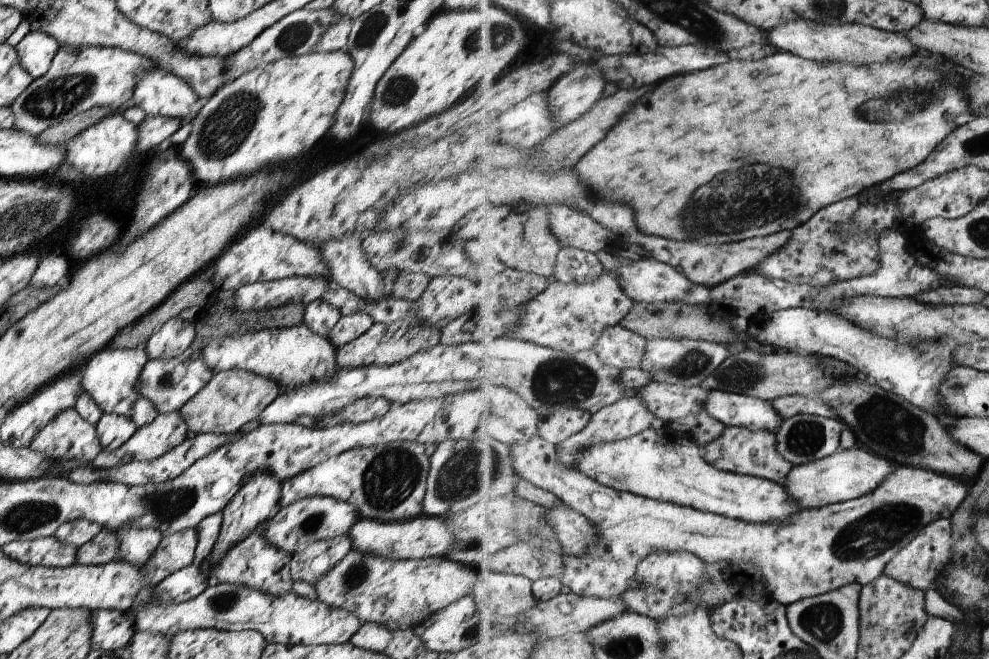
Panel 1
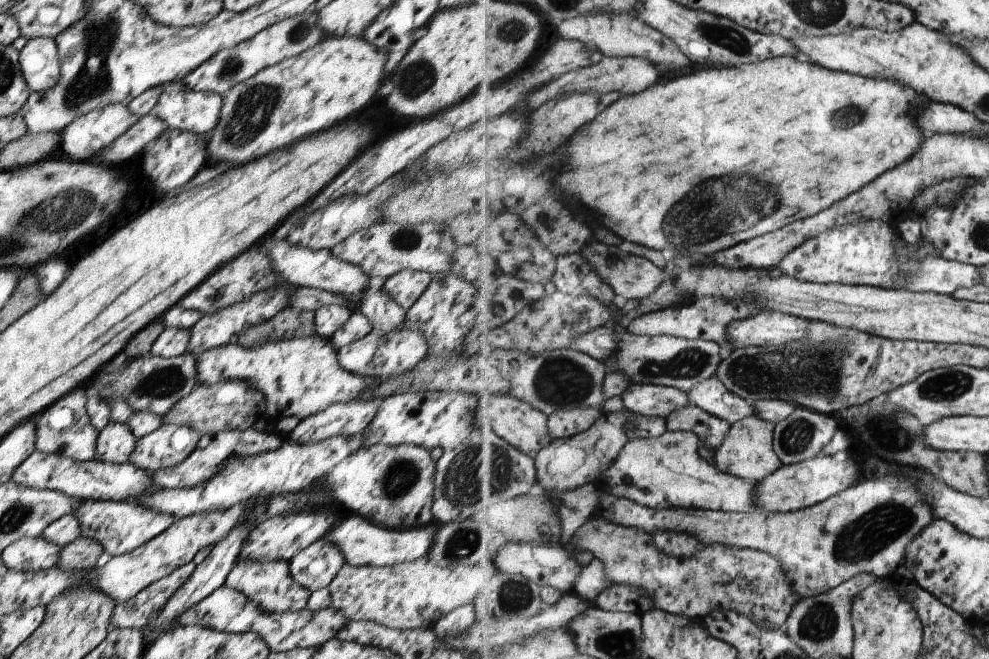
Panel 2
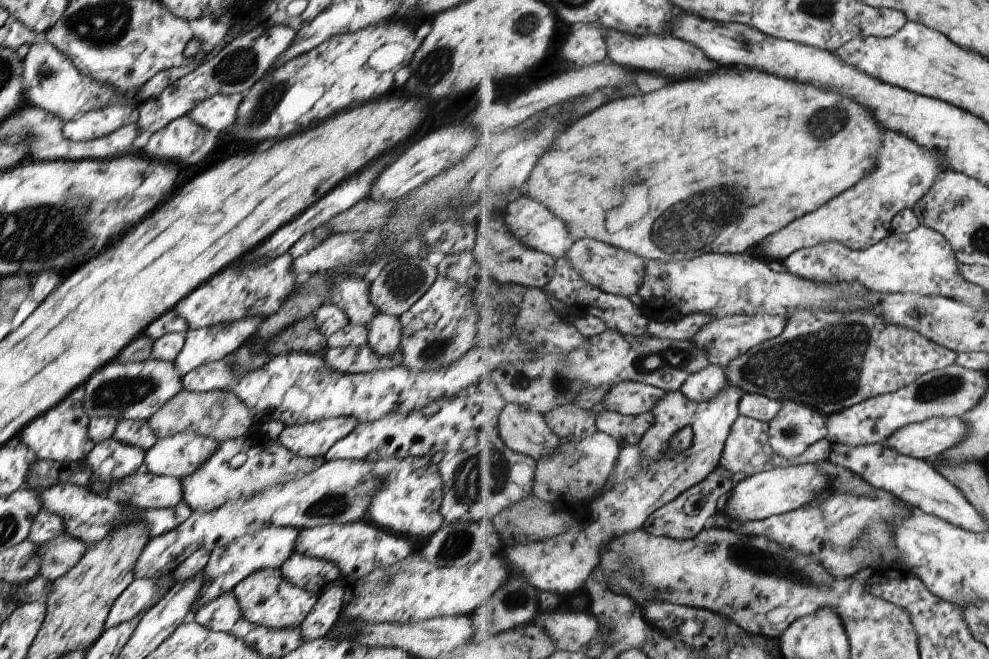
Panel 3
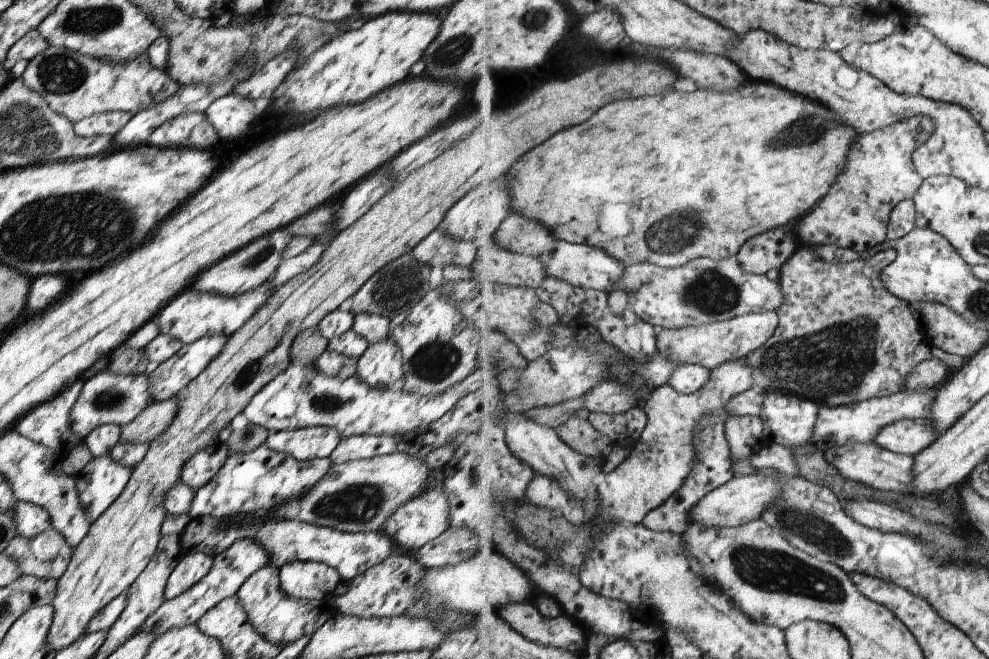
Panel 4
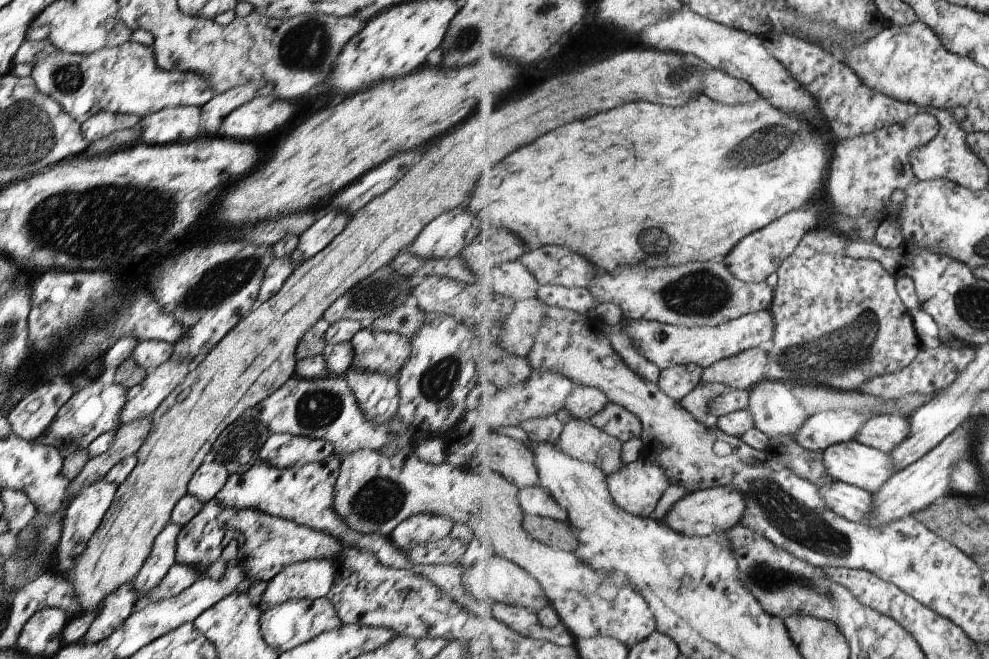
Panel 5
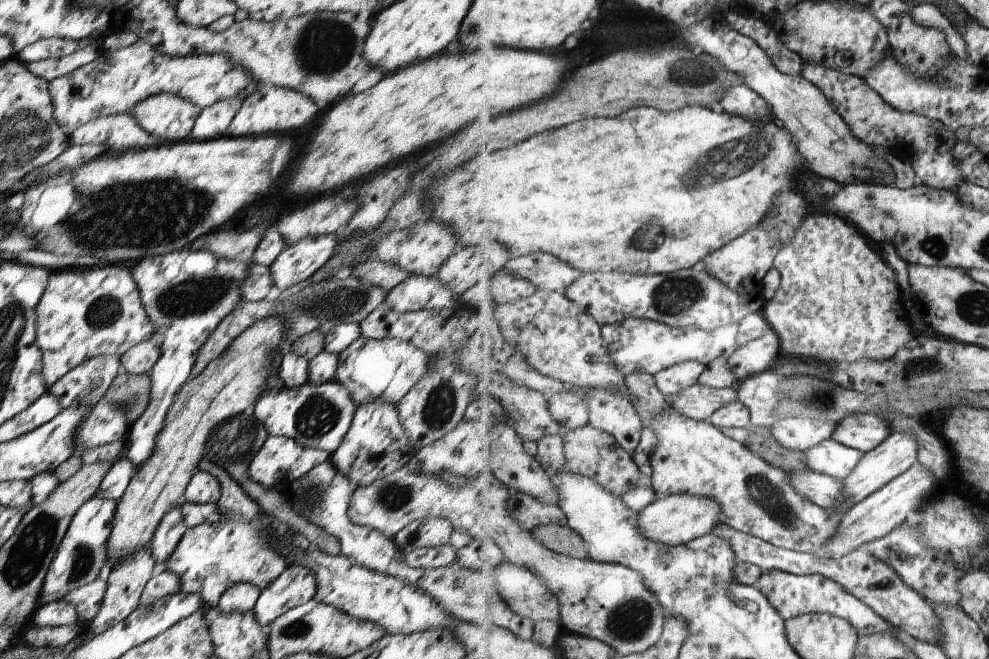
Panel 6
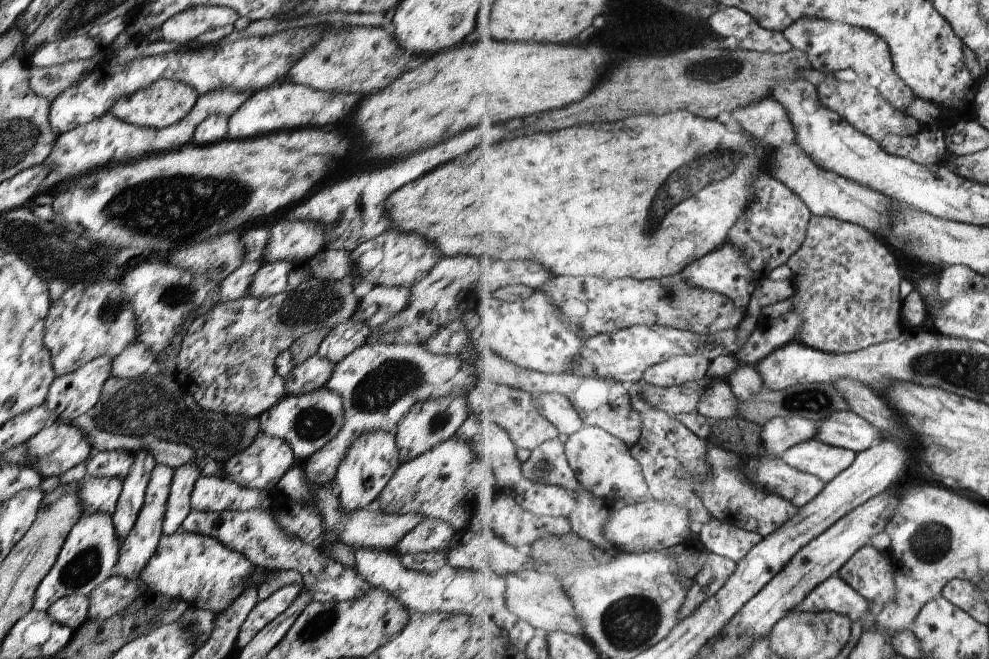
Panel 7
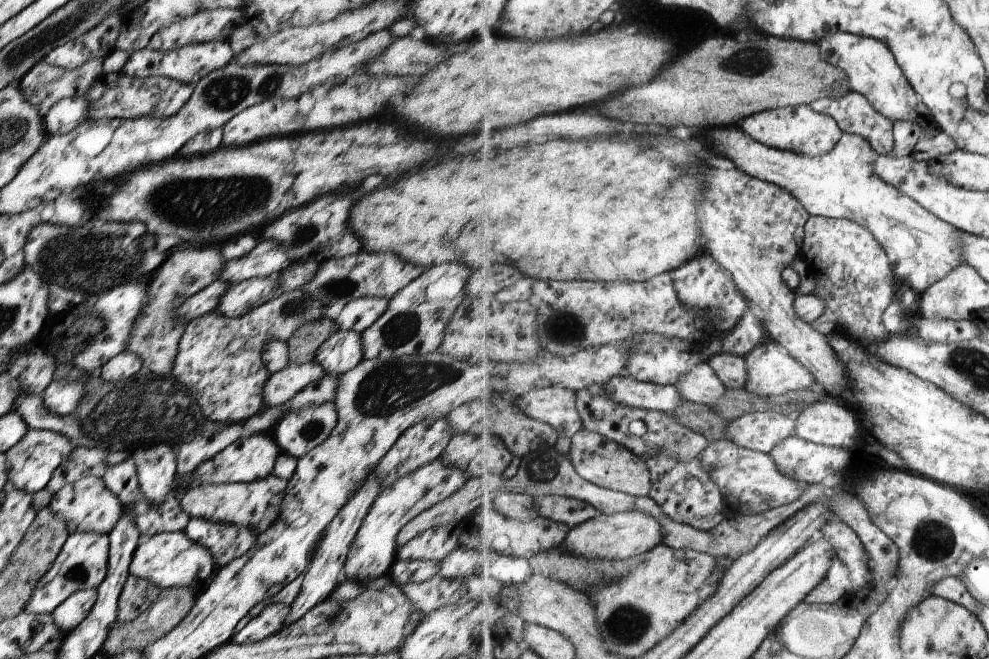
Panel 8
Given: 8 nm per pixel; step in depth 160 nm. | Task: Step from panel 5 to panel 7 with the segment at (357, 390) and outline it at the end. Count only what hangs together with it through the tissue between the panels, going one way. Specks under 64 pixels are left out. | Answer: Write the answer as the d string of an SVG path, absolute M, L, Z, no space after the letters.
M385 431L364 433L352 442L346 455L337 466L333 484L337 490L339 506L354 520L355 512L374 506L375 498L387 484L393 471L399 466L397 449L394 443L394 434Z

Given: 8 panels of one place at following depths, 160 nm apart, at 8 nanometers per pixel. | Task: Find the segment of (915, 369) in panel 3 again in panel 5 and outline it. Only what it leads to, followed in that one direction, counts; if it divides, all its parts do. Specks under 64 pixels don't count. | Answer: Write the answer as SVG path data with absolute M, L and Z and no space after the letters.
M819 225L806 232L795 252L781 263L774 299L769 308L775 318L776 329L768 346L769 364L765 378L785 381L789 385L825 385L847 392L861 392L864 382L903 370L918 357L922 345L910 310L899 298L894 274L885 262L848 255L846 251L852 242L849 235Z

